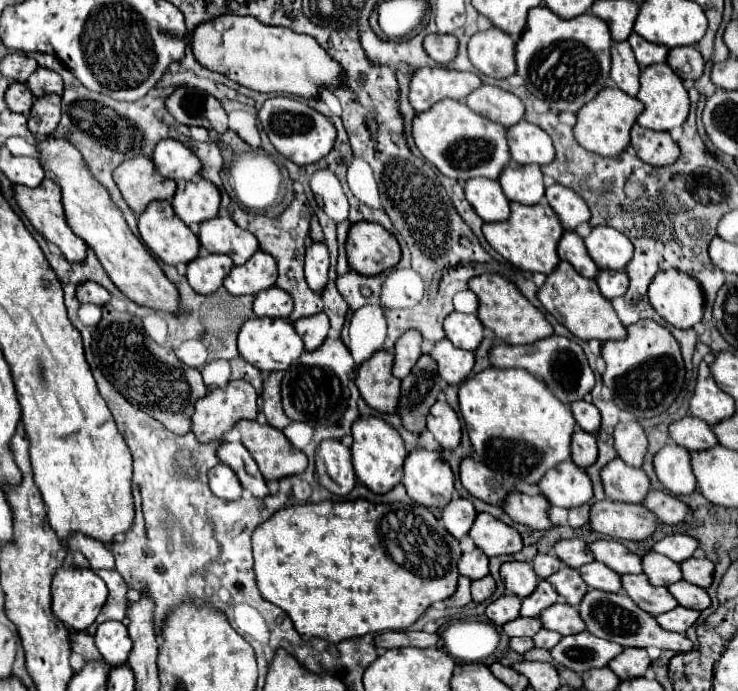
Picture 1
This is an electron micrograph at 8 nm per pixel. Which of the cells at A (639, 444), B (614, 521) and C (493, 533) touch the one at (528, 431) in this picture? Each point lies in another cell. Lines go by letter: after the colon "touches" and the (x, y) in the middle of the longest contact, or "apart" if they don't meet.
A: apart
B: apart
C: apart

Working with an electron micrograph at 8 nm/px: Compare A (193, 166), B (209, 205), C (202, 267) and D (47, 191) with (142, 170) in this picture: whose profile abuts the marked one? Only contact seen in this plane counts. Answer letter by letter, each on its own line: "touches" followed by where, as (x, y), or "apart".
A: touches (159, 172)
B: touches (175, 190)
C: apart
D: apart

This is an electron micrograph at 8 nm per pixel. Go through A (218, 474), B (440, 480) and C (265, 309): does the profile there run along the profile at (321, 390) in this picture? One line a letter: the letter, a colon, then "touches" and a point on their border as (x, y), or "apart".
A: apart
B: apart
C: apart

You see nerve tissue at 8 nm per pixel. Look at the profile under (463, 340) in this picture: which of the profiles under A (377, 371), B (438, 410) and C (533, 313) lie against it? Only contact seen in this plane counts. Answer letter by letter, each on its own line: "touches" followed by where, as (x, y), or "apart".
A: apart
B: apart
C: touches (479, 320)

